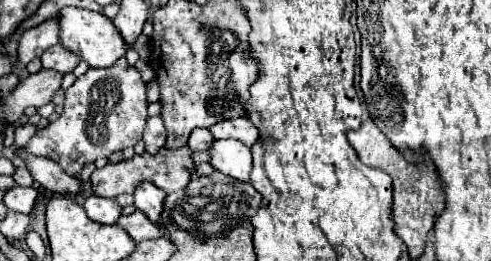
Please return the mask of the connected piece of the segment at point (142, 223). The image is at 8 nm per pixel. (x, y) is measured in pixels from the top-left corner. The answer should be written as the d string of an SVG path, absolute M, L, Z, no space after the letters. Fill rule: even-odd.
M134 211L134 213L130 213L130 215L122 215L118 221L116 221L116 225L120 225L122 229L126 229L126 233L136 241L136 243L140 243L140 241L146 241L146 239L158 239L158 237L162 237L164 233L162 233L162 229L156 225L156 223L152 223L150 219L146 219L146 215L142 213L142 211Z

